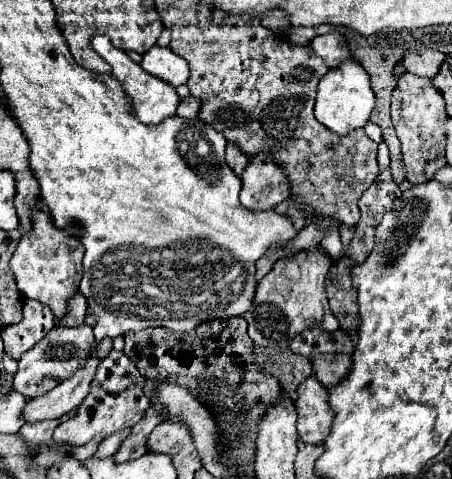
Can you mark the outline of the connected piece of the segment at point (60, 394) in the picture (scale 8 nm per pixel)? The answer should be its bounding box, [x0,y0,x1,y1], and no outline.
[22,353,98,423]

